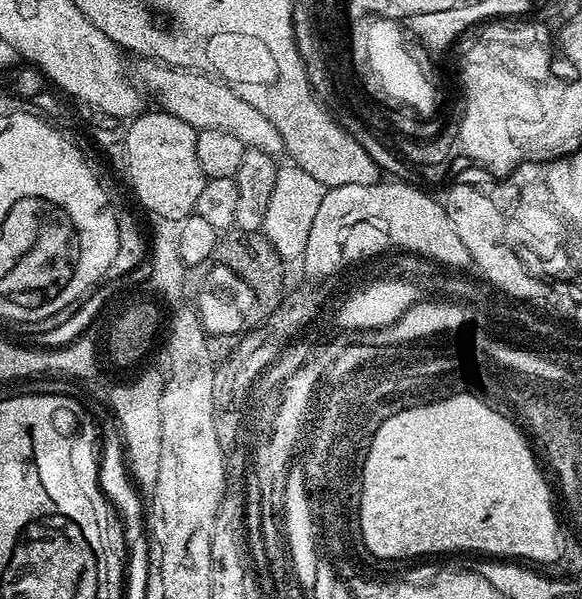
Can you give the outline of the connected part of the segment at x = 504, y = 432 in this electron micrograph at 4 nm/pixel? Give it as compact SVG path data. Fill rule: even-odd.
M446 396L443 400L434 400L431 404L418 404L415 408L402 406L379 426L374 432L371 442L370 460L363 477L363 490L360 494L358 512L359 526L370 524L374 520L374 528L366 528L361 543L374 556L382 560L402 560L405 556L430 556L439 554L444 548L466 547L486 548L501 558L519 558L526 562L550 560L557 551L557 541L554 541L554 519L550 515L549 500L542 480L535 472L531 457L534 450L531 441L507 417L501 416L496 409L492 409L482 398L474 396Z

